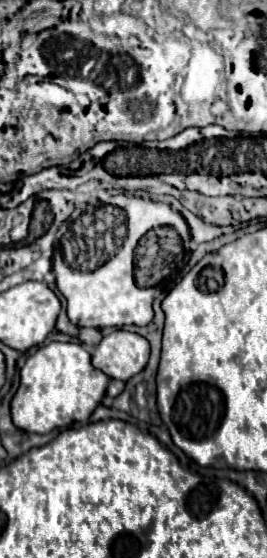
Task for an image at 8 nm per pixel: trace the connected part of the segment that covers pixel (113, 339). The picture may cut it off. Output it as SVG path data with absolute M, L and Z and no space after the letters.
M114 330L92 348L92 362L106 376L130 380L144 370L150 356L150 344L144 336L128 330Z

